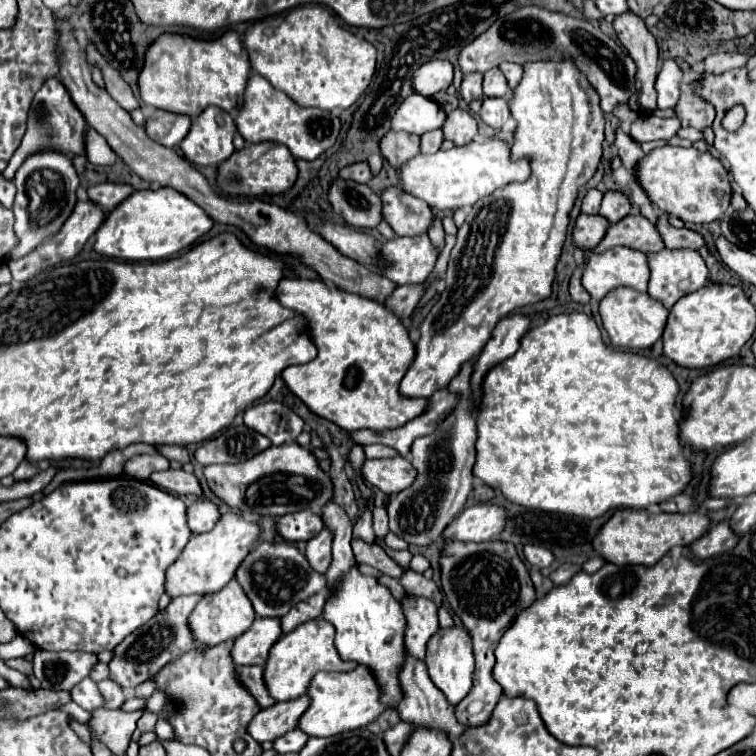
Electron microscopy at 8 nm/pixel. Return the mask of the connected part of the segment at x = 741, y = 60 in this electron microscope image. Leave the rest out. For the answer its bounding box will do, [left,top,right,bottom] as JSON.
[703,53,749,73]

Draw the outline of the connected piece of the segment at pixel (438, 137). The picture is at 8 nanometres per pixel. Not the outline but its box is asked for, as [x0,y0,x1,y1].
[421,129,443,155]

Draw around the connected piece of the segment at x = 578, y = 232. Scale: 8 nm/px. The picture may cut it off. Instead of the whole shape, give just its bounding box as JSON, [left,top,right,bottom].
[573,213,609,247]

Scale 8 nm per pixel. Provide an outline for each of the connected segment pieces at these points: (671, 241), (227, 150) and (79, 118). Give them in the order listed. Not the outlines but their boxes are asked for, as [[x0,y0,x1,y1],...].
[[657,211,705,249],[179,107,235,165],[3,77,89,181]]

